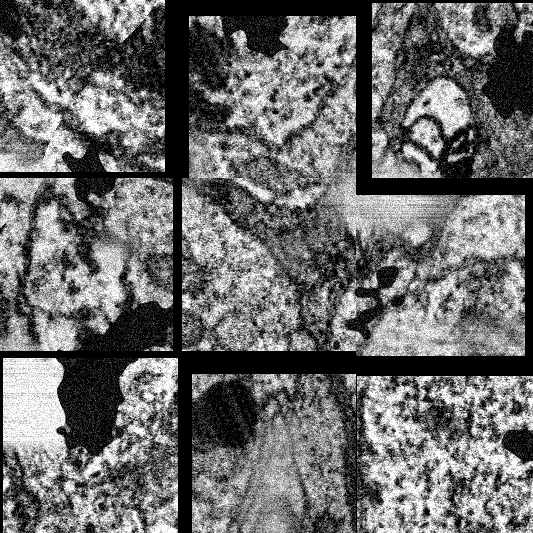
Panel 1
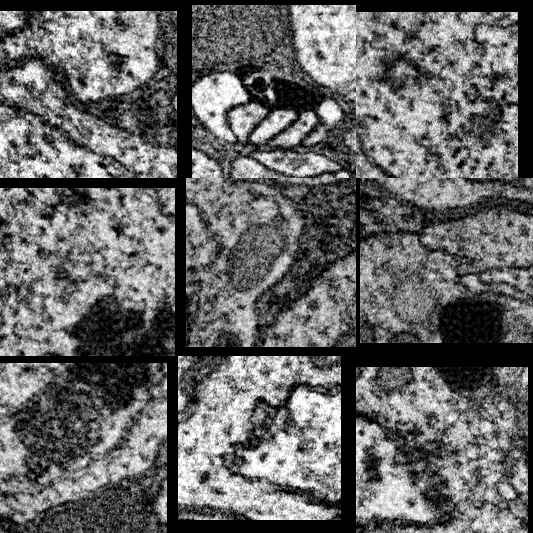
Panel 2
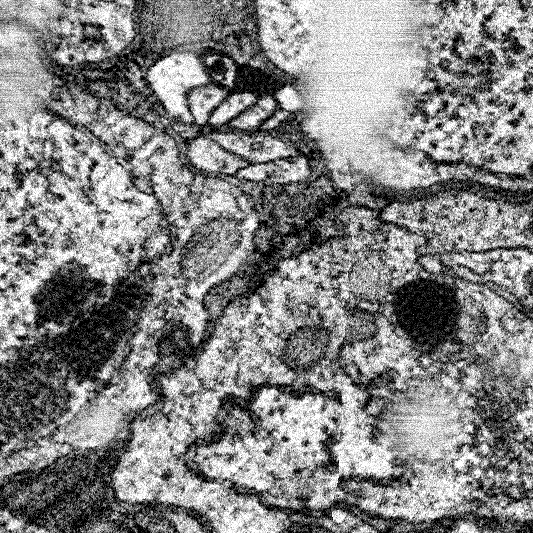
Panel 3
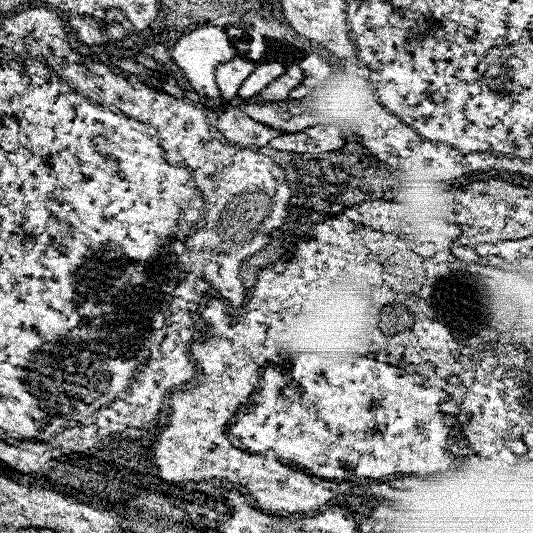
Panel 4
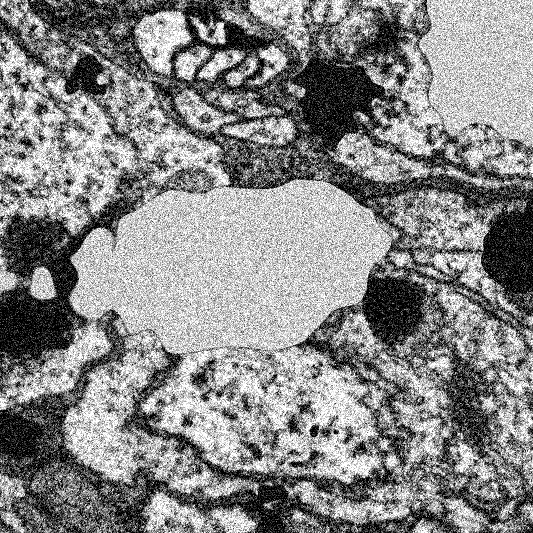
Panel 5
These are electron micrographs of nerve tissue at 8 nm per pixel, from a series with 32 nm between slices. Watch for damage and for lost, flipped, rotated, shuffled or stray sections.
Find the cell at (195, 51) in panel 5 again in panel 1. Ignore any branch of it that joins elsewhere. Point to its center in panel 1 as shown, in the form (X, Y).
(425, 132)

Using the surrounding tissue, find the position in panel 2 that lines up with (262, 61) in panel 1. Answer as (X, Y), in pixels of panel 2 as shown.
(120, 271)

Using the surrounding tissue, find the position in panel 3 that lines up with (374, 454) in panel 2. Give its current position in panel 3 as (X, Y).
(331, 436)

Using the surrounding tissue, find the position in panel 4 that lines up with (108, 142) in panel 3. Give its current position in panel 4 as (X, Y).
(136, 120)

